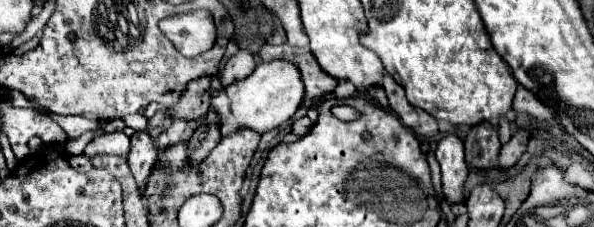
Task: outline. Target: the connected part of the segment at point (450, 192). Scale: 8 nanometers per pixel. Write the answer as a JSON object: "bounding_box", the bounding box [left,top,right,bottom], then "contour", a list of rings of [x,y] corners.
{"bounding_box":[436,135,468,203],"contour":[[[446,135],[438,141],[436,159],[442,169],[442,189],[446,201],[462,203],[462,185],[468,175],[468,165],[464,161],[464,143],[458,135]]]}

